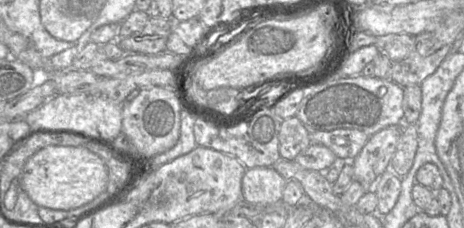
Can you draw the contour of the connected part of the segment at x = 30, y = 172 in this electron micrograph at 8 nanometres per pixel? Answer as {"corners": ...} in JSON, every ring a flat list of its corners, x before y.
{"corners":[[47,146,28,158,20,186,38,207,55,210,80,208,102,194,109,183,109,171,103,160,83,146]]}

